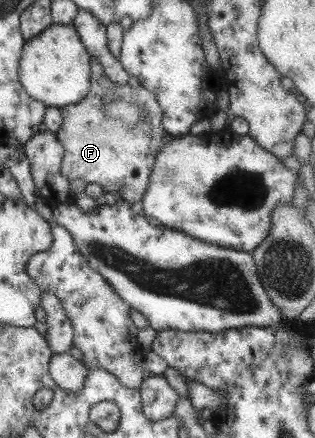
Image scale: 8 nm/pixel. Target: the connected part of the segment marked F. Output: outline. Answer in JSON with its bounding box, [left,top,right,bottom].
[54,57,167,204]

